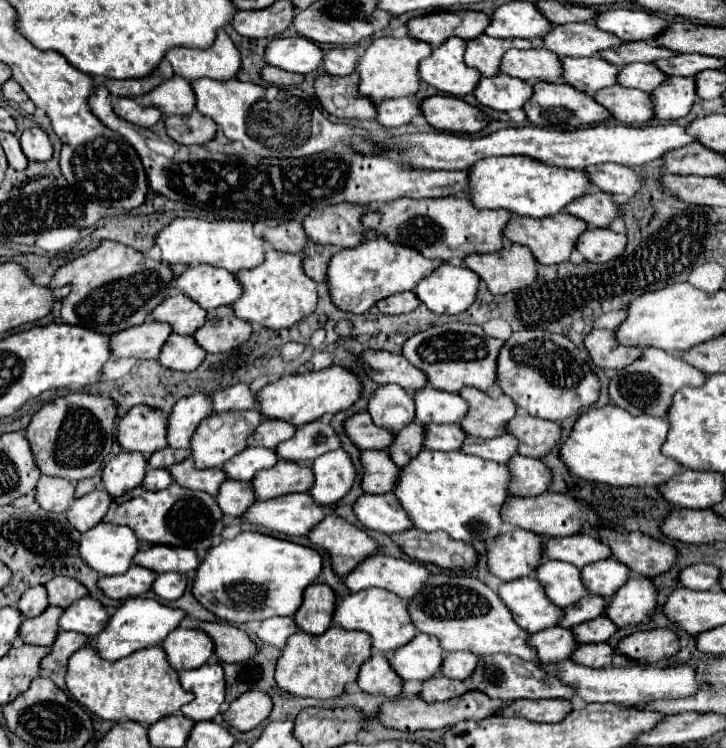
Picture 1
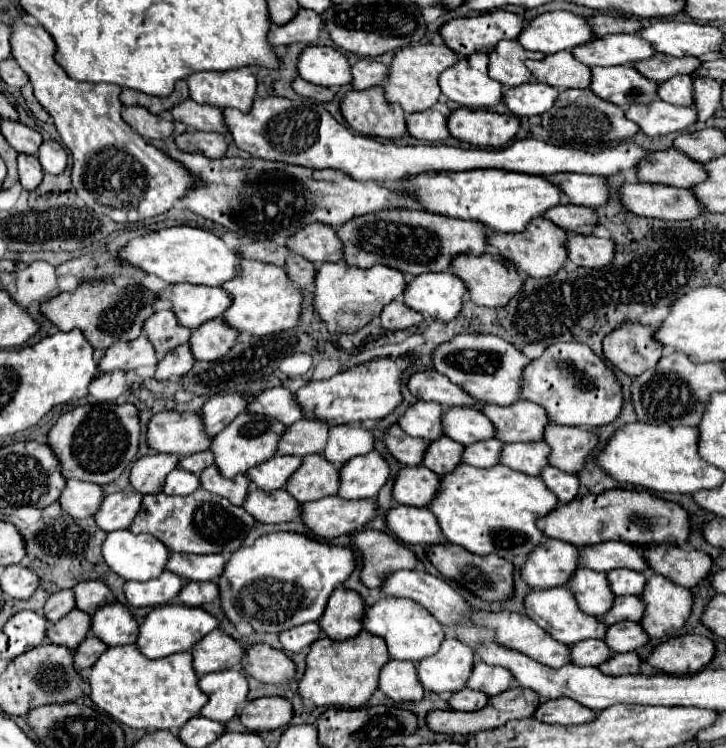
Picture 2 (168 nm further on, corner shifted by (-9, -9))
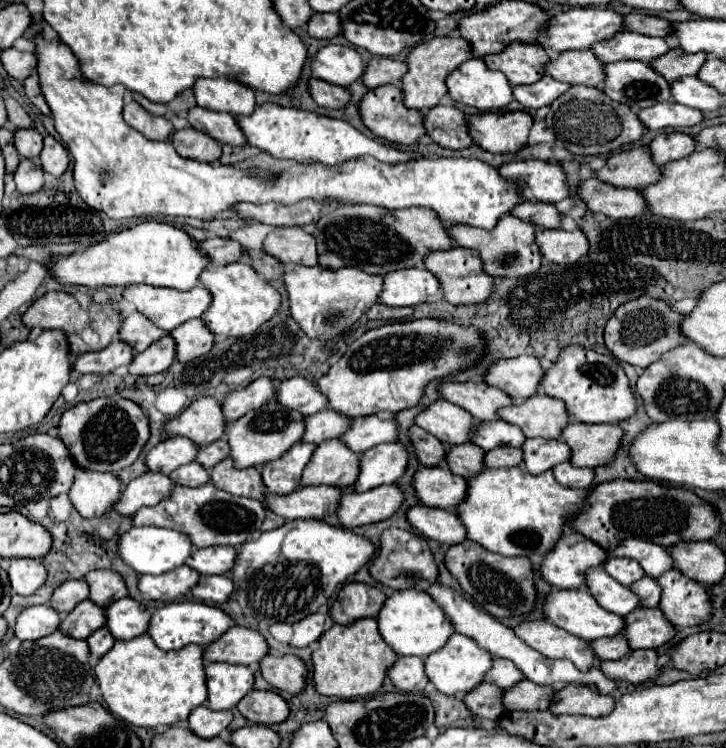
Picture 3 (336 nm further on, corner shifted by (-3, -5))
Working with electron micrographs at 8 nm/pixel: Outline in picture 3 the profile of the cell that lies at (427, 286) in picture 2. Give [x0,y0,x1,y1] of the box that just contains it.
[378,267,440,307]

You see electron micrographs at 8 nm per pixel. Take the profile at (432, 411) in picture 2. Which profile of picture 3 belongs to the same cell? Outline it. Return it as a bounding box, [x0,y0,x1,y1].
[414,399,476,445]

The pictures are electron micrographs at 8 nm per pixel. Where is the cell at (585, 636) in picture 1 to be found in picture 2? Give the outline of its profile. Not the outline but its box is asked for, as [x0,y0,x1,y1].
[606,621,650,653]

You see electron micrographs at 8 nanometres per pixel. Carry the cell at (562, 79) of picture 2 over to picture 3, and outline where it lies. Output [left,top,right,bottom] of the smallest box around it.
[544,49,604,87]

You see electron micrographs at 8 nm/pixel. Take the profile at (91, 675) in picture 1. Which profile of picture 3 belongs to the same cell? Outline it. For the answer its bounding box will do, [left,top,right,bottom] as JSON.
[94,635,206,727]

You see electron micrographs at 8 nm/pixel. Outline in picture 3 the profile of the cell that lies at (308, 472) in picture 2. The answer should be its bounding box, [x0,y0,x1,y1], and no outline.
[300,441,360,489]

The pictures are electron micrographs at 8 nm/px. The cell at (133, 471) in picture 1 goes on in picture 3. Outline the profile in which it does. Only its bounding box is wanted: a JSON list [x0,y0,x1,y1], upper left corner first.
[146,437,198,475]

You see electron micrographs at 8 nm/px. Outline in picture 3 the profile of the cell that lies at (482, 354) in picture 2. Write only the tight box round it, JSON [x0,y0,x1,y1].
[484,355,544,403]

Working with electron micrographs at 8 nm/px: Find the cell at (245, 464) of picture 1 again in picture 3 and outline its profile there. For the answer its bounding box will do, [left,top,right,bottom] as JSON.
[262,443,316,495]

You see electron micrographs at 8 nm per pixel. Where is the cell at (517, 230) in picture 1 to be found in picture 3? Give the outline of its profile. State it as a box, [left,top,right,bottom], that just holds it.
[450,215,542,277]

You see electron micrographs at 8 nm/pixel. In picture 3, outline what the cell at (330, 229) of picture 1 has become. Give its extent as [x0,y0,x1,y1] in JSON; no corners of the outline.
[264,227,316,265]

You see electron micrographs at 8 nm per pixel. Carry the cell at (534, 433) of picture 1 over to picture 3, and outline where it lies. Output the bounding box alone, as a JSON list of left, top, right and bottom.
[562,423,622,467]

